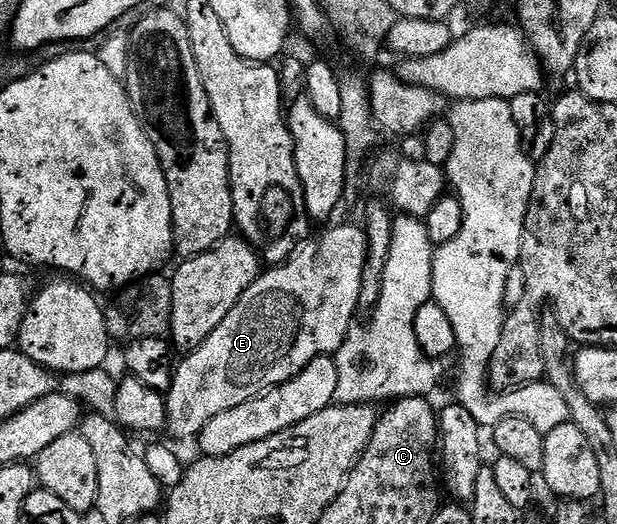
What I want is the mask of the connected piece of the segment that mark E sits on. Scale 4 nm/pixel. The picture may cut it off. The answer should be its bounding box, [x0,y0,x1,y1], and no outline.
[165,225,367,439]

